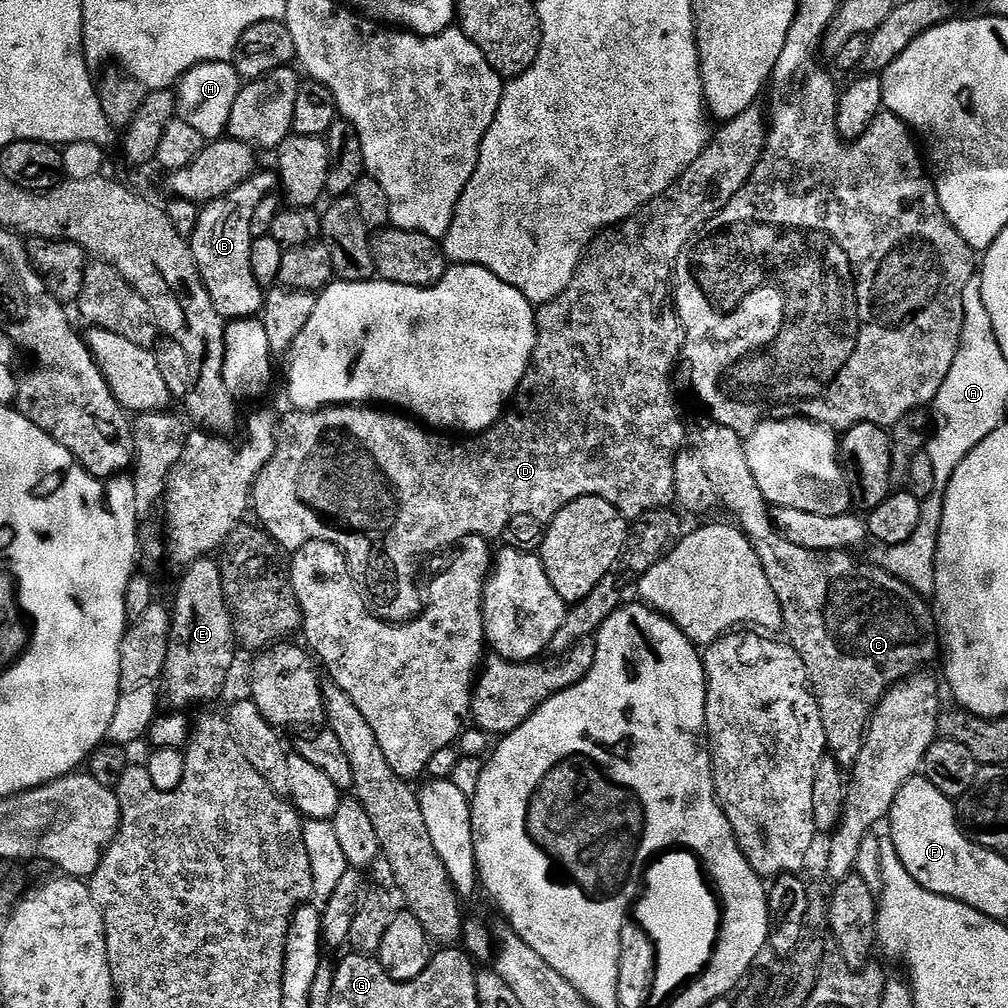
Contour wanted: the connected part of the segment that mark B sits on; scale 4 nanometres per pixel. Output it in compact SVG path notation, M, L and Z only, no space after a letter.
M256 182L239 184L229 196L223 196L221 200L212 201L216 208L209 204L203 205L198 214L203 216L204 220L195 217L194 224L200 227L200 232L194 228L191 229L190 243L194 258L200 256L200 263L197 264L200 271L202 282L214 302L214 310L224 317L225 321L245 320L248 317L259 317L264 310L265 289L260 287L260 283L254 278L254 270L250 266L250 254L252 253L252 241L254 231L252 232L252 215L256 212L256 199L260 196L260 188Z

